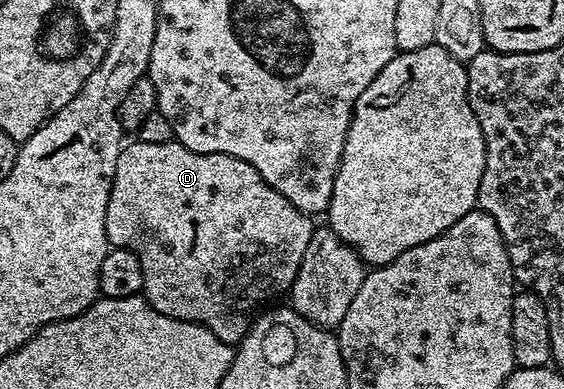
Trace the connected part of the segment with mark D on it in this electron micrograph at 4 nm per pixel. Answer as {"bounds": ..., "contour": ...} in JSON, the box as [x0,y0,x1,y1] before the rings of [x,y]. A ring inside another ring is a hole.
{"bounds":[106,139,314,346],"contour":[[[175,139],[163,144],[162,142],[135,142],[125,143],[118,154],[118,162],[112,179],[110,202],[106,206],[106,234],[108,243],[113,248],[125,248],[138,254],[138,262],[142,262],[142,278],[144,279],[143,299],[158,314],[166,314],[175,320],[185,320],[191,324],[201,324],[211,330],[215,336],[222,338],[222,342],[236,346],[248,335],[250,315],[263,309],[275,296],[280,296],[291,289],[294,278],[298,274],[298,266],[302,266],[302,258],[306,254],[306,246],[310,246],[310,238],[314,231],[313,217],[307,212],[298,210],[274,186],[270,186],[250,166],[250,162],[242,162],[242,158],[234,158],[230,154],[198,154],[194,150],[186,150],[186,146],[176,143]]]}

